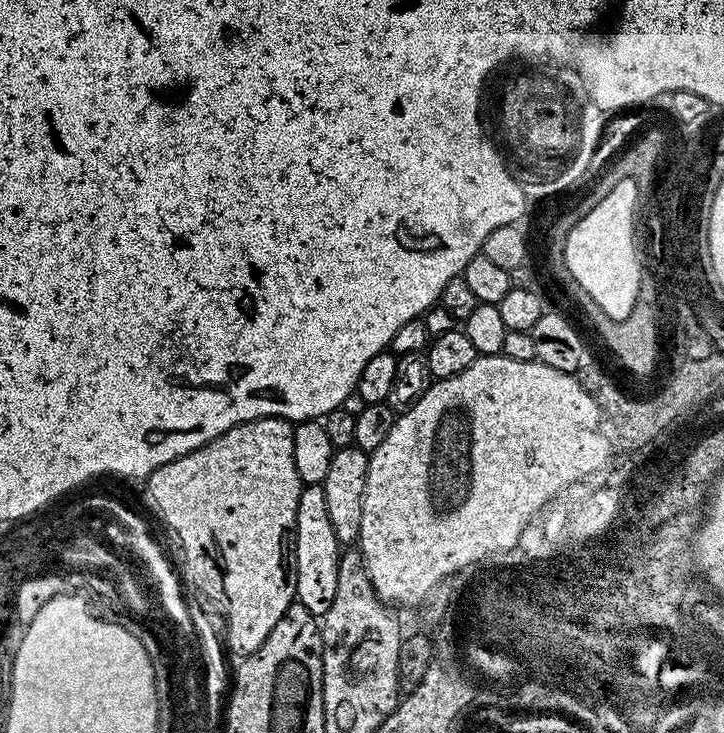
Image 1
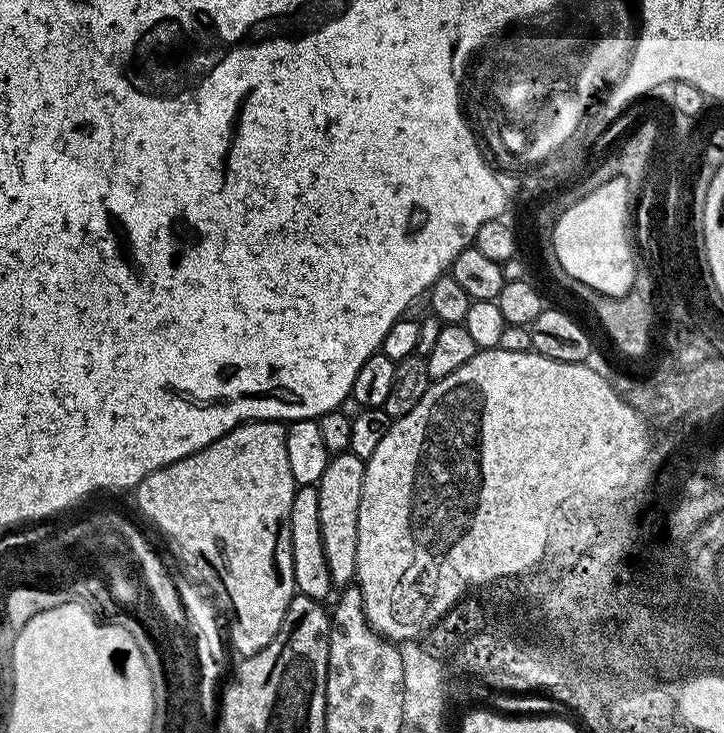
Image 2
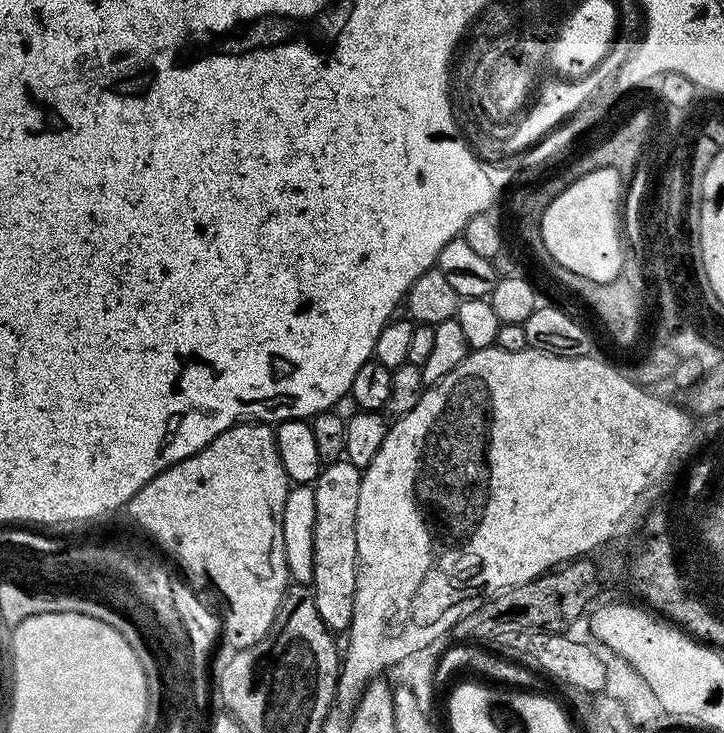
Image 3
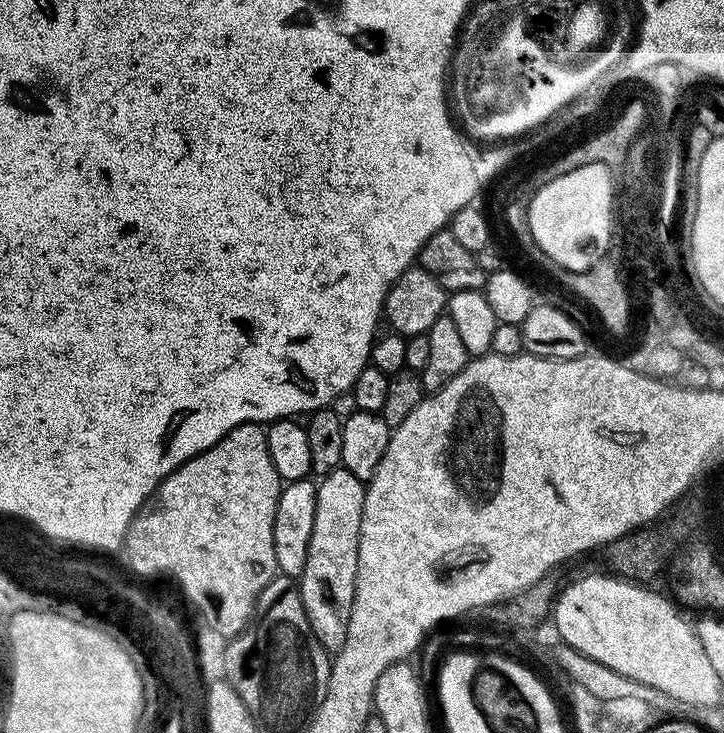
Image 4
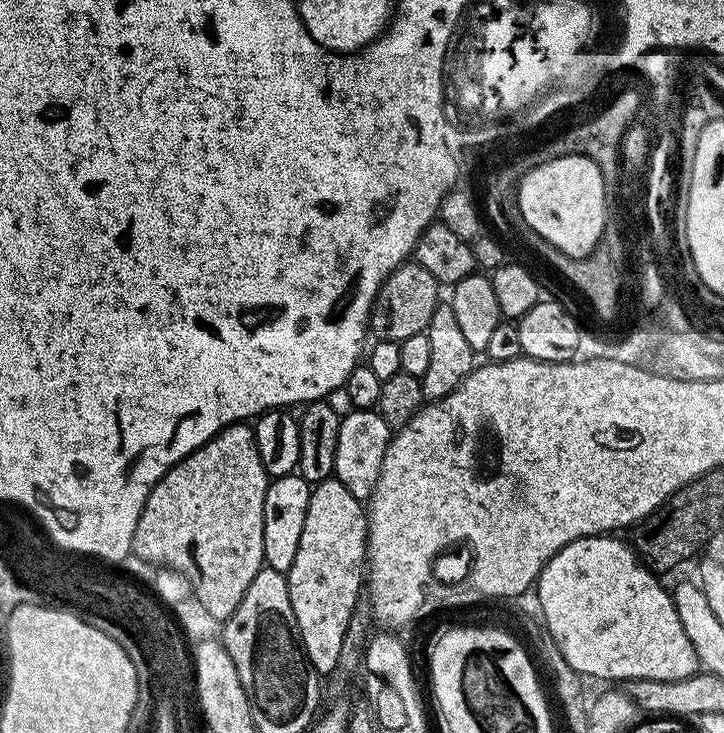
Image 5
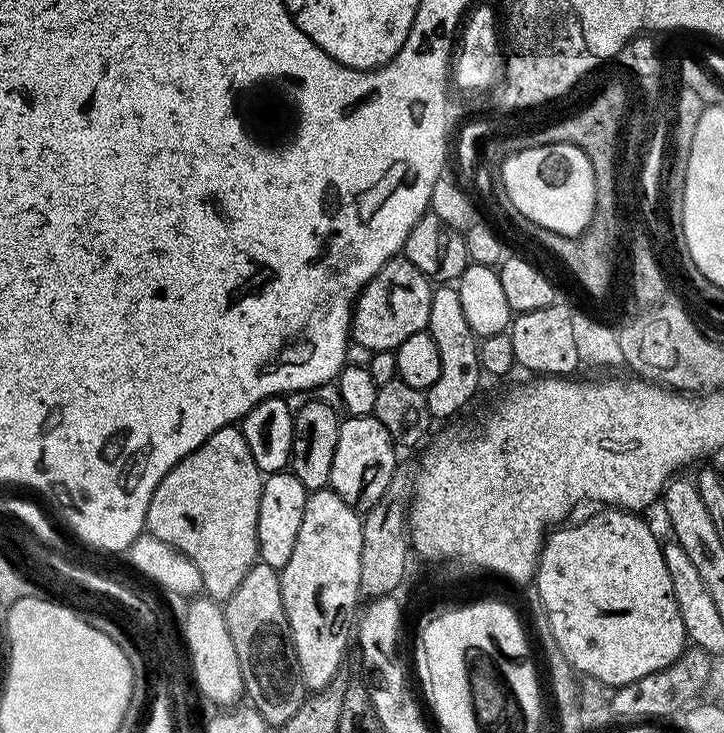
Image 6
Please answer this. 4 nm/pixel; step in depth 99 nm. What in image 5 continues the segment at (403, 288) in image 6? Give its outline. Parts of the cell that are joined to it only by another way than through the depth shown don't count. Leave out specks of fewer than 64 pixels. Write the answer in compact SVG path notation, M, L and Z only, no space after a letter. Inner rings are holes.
M405 262L400 264L382 282L376 300L372 304L370 332L373 337L381 340L414 338L414 334L427 332L430 318L434 318L434 310L442 303L442 285L421 264Z

